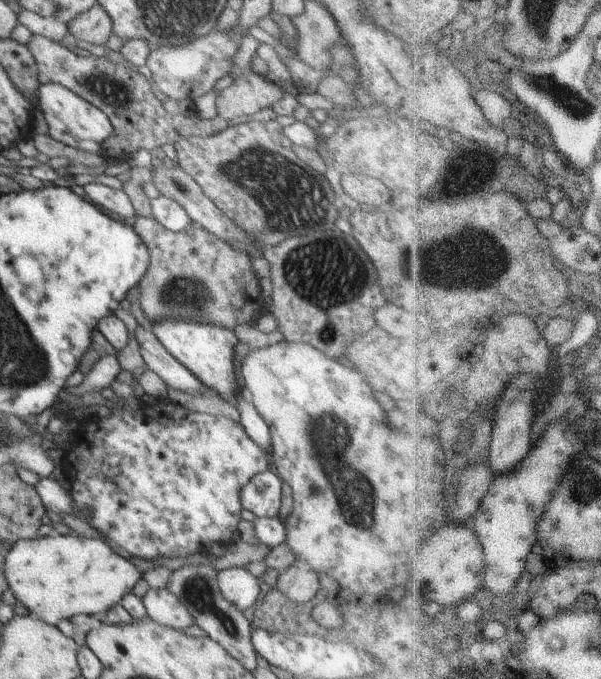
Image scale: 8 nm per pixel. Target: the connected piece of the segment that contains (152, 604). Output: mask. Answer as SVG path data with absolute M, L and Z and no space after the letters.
M149 589L143 597L148 617L162 626L168 628L183 629L194 624L194 620L182 602L166 589Z

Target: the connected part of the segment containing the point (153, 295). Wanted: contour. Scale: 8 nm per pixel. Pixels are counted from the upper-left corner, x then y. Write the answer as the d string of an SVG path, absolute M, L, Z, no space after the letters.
M136 217L133 228L150 254L150 266L137 284L140 290L139 303L150 325L160 320L188 320L234 330L237 325L246 326L262 317L260 314L266 304L253 258L235 250L229 243L220 240L197 223L175 233L162 226L155 218Z

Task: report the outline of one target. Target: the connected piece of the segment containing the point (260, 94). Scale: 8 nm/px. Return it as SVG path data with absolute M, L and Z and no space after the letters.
M250 72L236 77L232 85L221 90L216 98L218 116L225 121L254 116L264 108L273 107L280 98L282 90L268 82L266 77Z

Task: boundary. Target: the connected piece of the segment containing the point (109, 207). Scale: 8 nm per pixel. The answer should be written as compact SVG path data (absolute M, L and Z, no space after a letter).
M92 182L83 186L86 198L110 214L118 214L121 219L136 215L130 197L122 190L117 190L102 183Z

